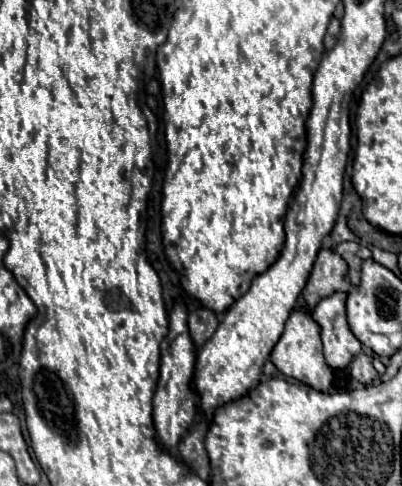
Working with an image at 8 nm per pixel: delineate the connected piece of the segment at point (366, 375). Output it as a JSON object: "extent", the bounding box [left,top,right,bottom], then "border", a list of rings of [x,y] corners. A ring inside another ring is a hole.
{"extent":[349,351,379,385],"border":[[[363,351],[353,357],[349,369],[351,369],[353,379],[357,379],[357,381],[363,383],[363,385],[371,385],[373,381],[379,379],[379,373],[377,373],[377,371],[373,369],[373,365],[371,365],[371,357],[365,355]]]}

